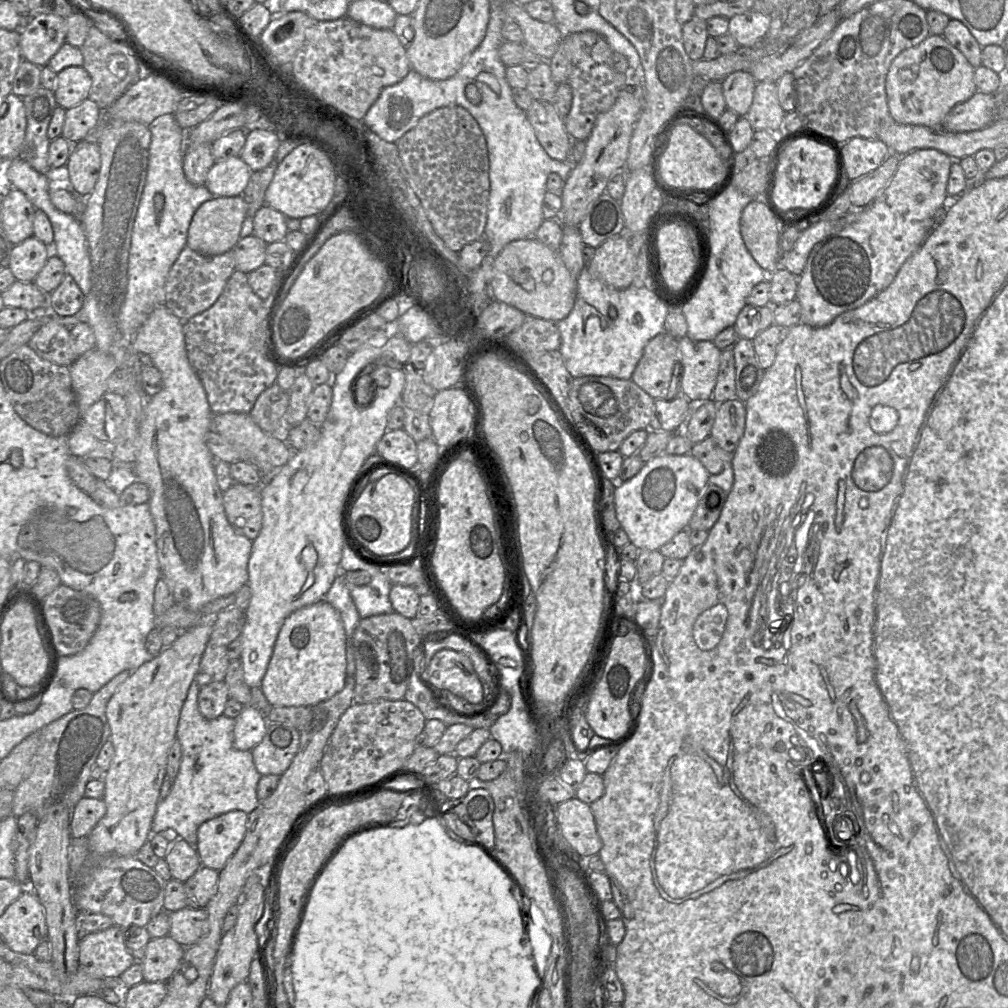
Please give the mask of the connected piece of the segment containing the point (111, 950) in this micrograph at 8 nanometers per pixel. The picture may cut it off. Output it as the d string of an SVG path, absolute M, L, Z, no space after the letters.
M113 925L103 931L82 935L78 970L102 979L119 977L136 961L126 948L125 930Z

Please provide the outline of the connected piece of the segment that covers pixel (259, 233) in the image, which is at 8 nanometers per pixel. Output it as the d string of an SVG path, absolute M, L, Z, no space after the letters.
M263 205L253 217L253 235L266 244L284 241L288 228L286 216L280 211Z

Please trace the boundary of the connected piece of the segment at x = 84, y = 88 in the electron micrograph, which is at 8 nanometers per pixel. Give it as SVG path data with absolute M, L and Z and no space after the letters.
M69 66L57 75L55 98L58 106L70 109L89 98L92 79L83 66Z

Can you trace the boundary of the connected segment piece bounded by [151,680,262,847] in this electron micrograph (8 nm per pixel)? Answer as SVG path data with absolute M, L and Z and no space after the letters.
M194 680L182 706L176 733L182 752L180 768L172 782L170 793L158 803L151 827L152 834L158 834L170 828L174 829L179 838L184 839L193 847L197 844L197 830L205 821L234 810L250 814L258 807L260 801L257 798L257 785L262 776L255 767L252 752L238 750L233 745L235 718L222 714L209 720L201 715L198 708L200 689L201 687Z

